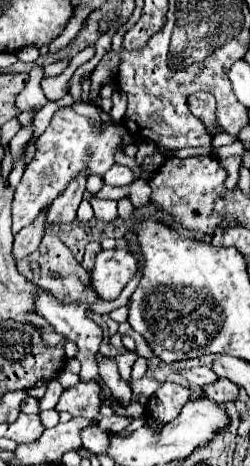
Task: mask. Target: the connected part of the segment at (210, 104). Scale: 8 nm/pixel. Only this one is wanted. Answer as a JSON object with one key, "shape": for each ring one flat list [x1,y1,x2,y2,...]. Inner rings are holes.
{"shape":[[196,92,188,98,188,106,190,106,190,112,202,120,202,124,206,126,208,134,210,136,216,136,222,132,222,128,218,126,216,122,216,100,210,92]]}

